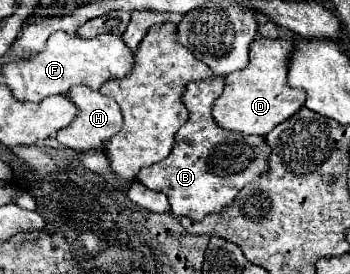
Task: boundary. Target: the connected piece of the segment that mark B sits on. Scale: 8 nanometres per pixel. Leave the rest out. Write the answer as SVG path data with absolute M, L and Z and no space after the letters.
M218 77L192 81L186 85L182 101L190 117L176 133L172 153L166 159L140 169L142 173L138 173L140 183L168 197L170 213L176 219L190 217L194 221L202 221L208 213L222 211L234 201L244 185L256 181L268 167L270 147L266 145L264 137L226 131L214 123L210 109L214 101L222 95L222 87L224 81Z

